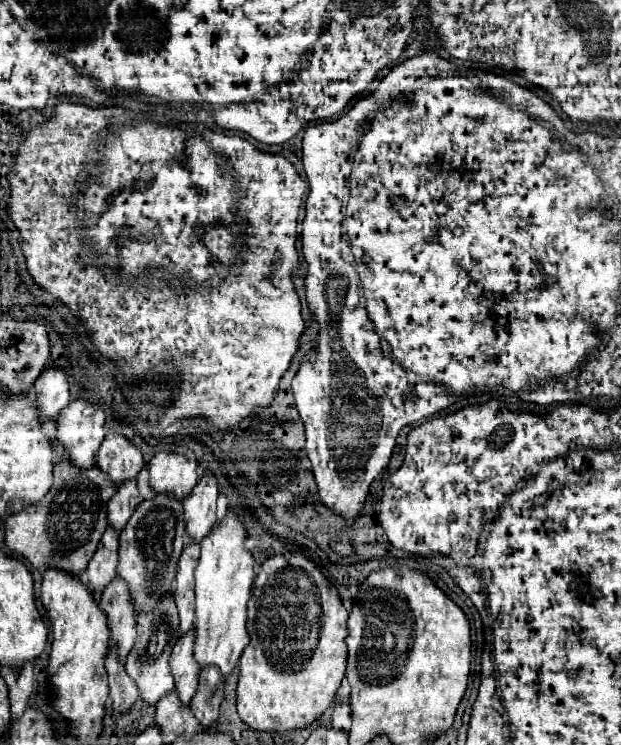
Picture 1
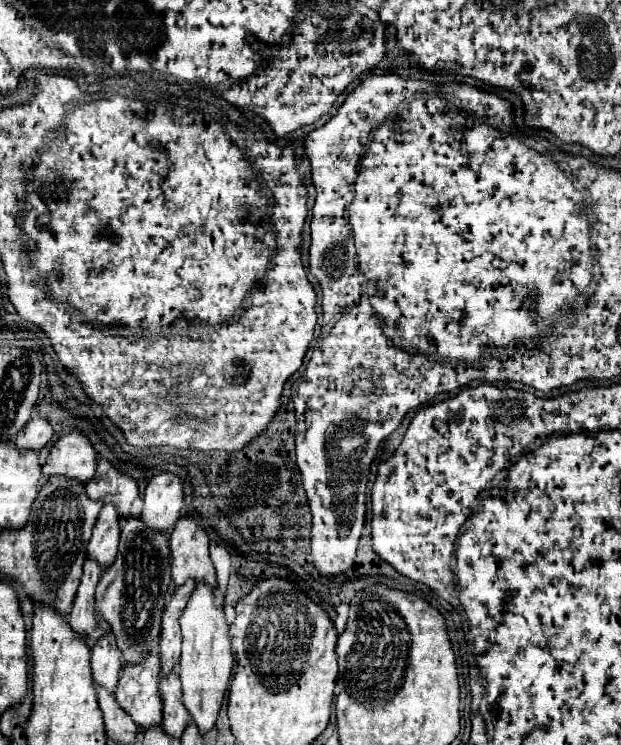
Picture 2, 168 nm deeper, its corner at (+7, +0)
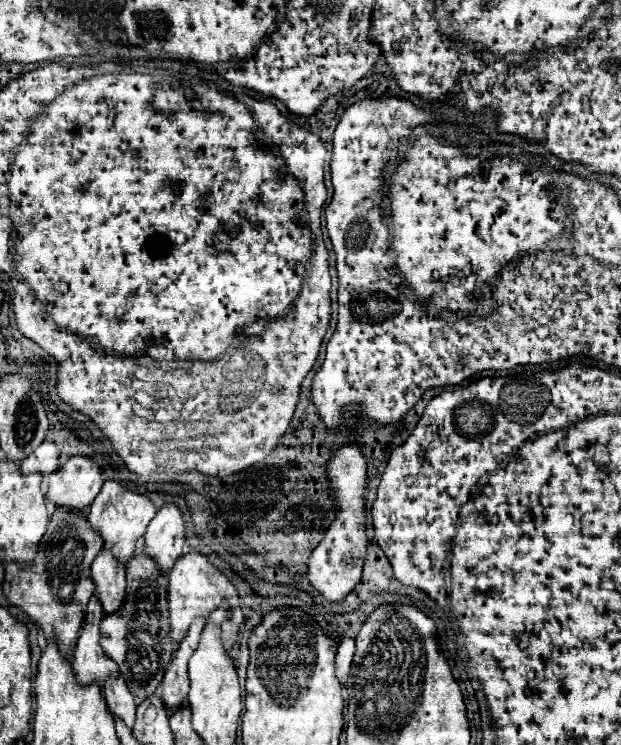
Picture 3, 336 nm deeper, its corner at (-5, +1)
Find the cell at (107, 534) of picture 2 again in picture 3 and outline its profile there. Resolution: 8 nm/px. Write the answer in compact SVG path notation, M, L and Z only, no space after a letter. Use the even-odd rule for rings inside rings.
M102 548L92 562L92 578L96 582L94 596L102 602L106 612L120 608L120 602L124 602L124 568L126 566L108 548Z

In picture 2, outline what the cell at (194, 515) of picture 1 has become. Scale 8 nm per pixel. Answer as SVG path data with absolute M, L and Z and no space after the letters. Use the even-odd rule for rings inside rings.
M192 515L178 519L170 533L170 557L172 557L172 583L182 587L186 579L202 581L216 589L216 571L208 555L208 535Z

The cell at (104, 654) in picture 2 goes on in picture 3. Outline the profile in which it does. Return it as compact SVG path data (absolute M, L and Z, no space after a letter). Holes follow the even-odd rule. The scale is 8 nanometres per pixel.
M118 674L114 678L108 678L102 686L102 692L104 692L104 698L106 698L110 712L114 716L122 718L126 722L126 726L132 728L134 714L136 714L136 700L124 682L124 676Z

